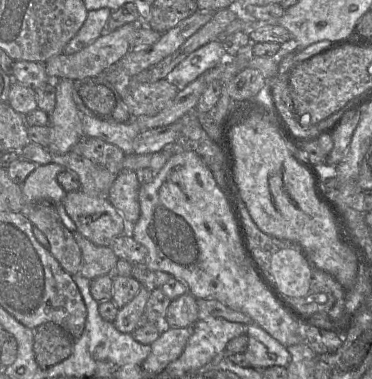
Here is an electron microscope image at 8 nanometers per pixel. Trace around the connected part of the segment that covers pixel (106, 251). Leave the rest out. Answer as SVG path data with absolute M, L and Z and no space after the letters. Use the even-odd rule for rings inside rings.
M75 231L73 237L81 252L81 268L79 274L88 280L103 275L112 275L118 257L110 246L98 246Z

